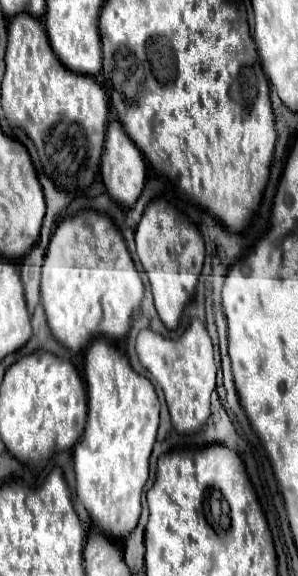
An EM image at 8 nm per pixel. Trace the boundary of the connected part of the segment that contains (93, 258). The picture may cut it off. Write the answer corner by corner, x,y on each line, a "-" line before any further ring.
96,211
66,217
50,237
42,265
40,295
48,327
70,353
80,353
90,339
122,339
140,313
144,283
114,223

